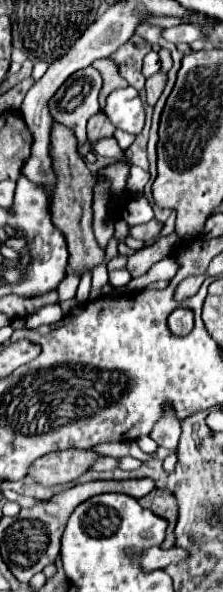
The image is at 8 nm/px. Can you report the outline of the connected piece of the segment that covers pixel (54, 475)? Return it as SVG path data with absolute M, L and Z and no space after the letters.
M68 448L60 452L50 452L32 462L28 476L34 478L42 486L56 486L56 484L72 482L78 476L82 476L86 470L90 470L90 466L98 458L102 456L94 450Z

